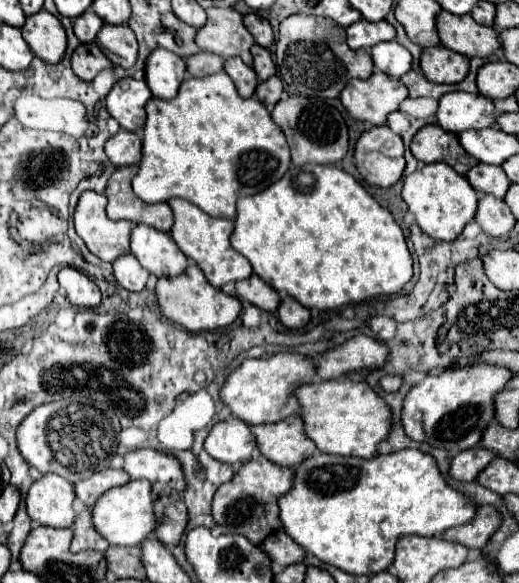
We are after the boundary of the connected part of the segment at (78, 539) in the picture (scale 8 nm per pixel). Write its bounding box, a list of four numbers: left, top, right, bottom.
[72,510,110,552]

